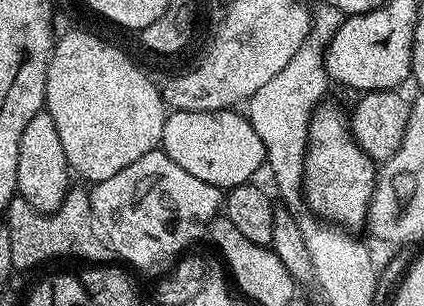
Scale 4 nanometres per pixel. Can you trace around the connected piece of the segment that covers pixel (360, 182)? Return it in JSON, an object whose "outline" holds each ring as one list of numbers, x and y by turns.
{"outline":[[323,102,311,115,308,125,306,168,302,178,305,206,339,227,355,229,361,223,363,226,370,214,375,178,375,160,358,147,350,131,347,112,342,112,334,103]]}

